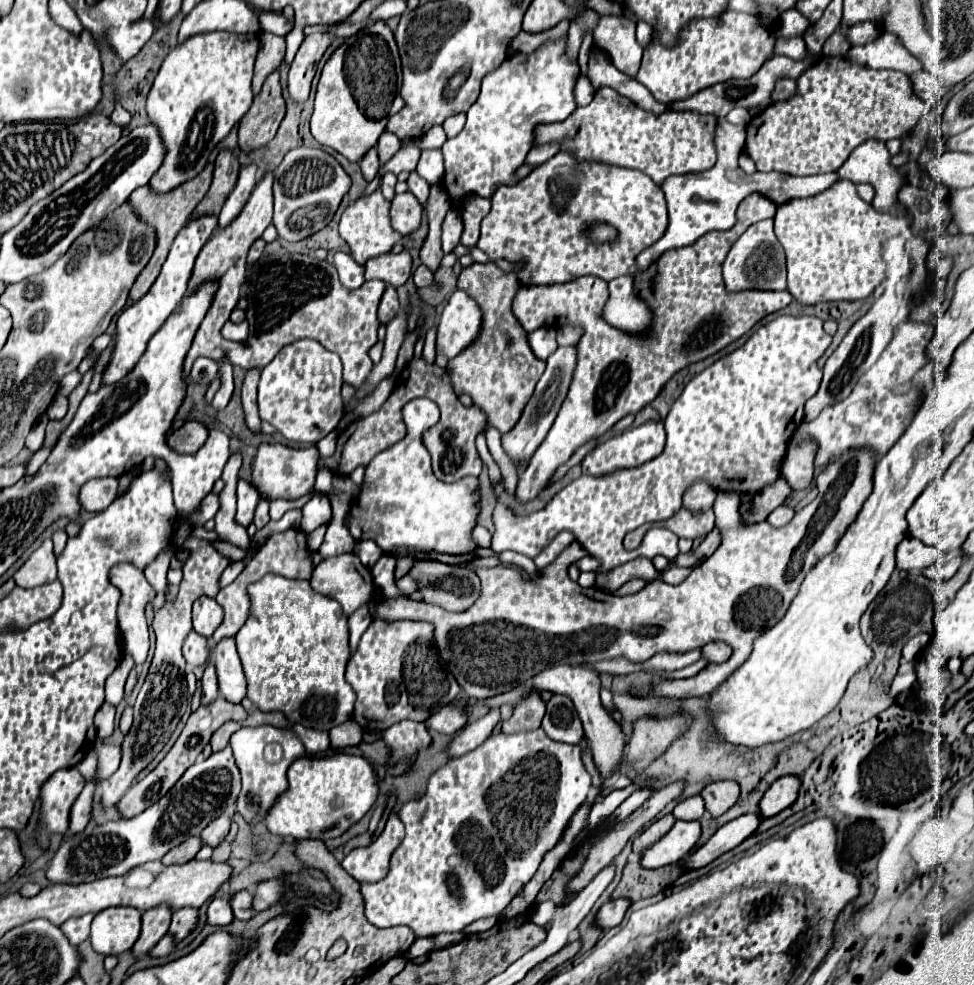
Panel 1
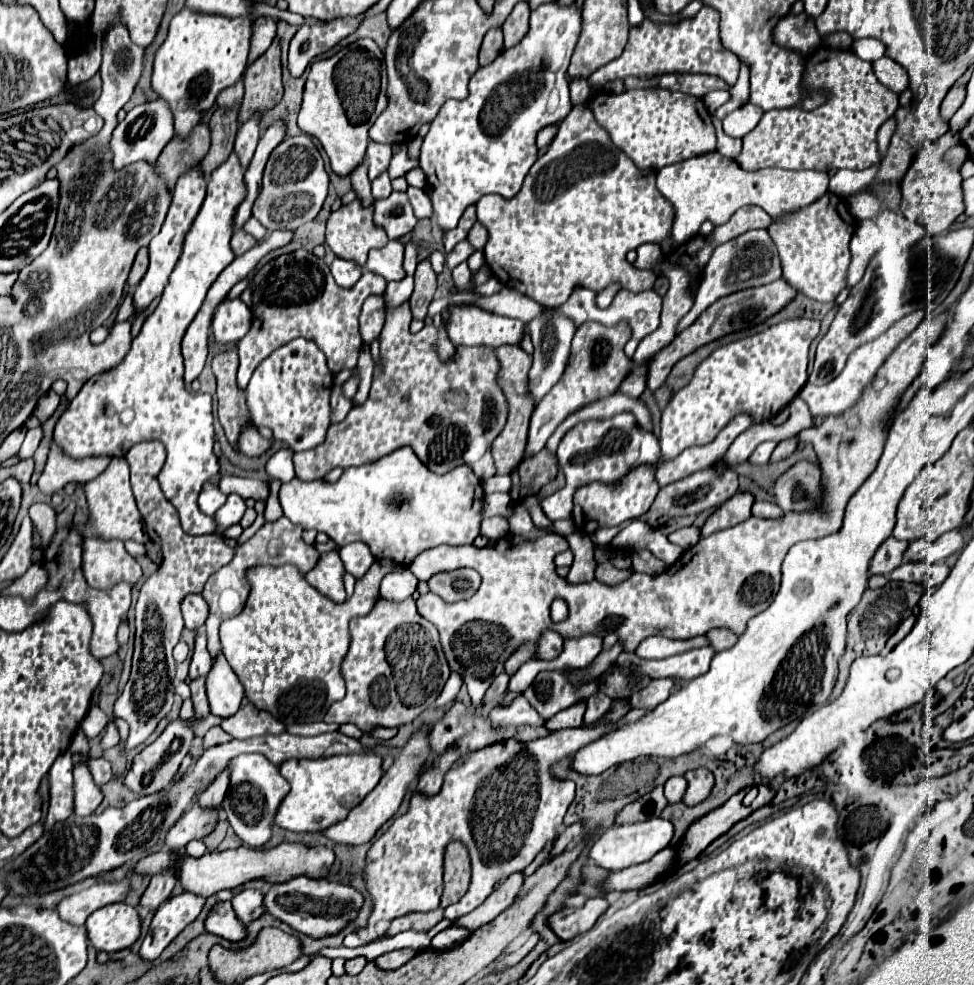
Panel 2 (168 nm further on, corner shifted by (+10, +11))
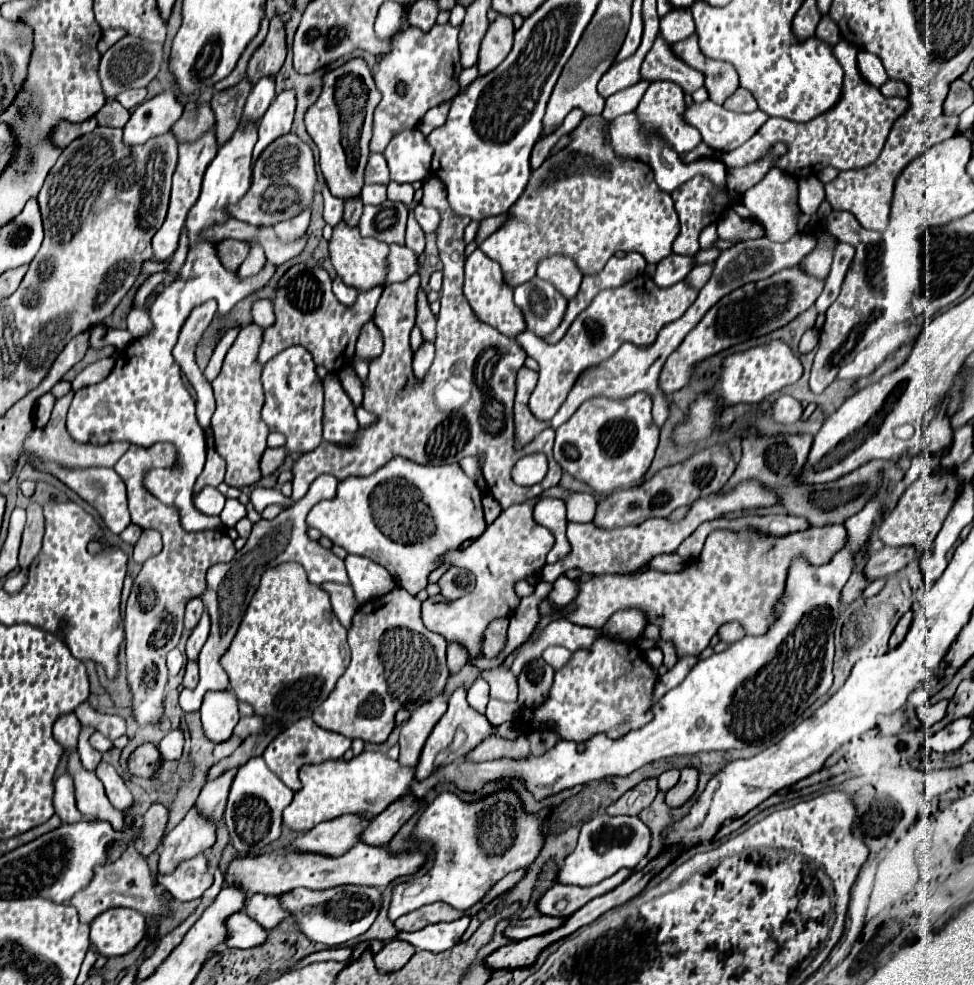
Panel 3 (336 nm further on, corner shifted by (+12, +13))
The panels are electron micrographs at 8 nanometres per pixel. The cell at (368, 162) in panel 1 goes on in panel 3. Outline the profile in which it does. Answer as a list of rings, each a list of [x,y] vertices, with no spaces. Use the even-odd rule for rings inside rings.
[[[362,199],[346,201],[342,221],[344,221],[348,227],[356,227],[356,225],[358,225],[358,221],[360,221],[360,215],[362,215]]]

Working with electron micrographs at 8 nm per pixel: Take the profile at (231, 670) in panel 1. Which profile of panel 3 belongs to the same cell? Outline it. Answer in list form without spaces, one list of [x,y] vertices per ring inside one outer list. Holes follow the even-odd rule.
[[[222,691],[222,693],[208,693],[204,697],[202,709],[202,729],[208,741],[220,743],[228,741],[232,737],[232,731],[238,723],[238,701],[232,691]]]

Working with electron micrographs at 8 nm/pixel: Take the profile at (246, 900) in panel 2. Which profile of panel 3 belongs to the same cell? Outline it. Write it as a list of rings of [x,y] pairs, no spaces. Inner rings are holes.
[[[250,895],[244,905],[244,913],[258,921],[264,929],[274,929],[290,917],[290,913],[280,905],[280,899],[272,895]]]

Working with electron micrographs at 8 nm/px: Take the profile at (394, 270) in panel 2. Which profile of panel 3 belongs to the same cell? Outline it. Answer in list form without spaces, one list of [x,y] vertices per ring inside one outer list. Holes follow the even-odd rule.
[[[390,245],[390,255],[388,255],[388,283],[402,283],[410,275],[418,271],[420,263],[418,257],[408,249],[400,245]]]

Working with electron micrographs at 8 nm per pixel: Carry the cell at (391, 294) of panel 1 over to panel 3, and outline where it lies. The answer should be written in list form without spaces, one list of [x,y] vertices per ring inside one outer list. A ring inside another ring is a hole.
[[[368,321],[360,331],[354,357],[370,363],[372,359],[376,359],[380,355],[380,349],[382,349],[382,335],[380,335],[378,327],[374,325],[374,321]]]

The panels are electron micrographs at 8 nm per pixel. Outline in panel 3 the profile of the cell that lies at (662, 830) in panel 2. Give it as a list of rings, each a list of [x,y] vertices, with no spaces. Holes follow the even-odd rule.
[[[596,815],[594,819],[582,825],[576,849],[564,859],[564,865],[558,869],[556,883],[578,885],[578,887],[596,885],[624,867],[634,869],[646,857],[648,849],[650,849],[650,831],[638,817]]]

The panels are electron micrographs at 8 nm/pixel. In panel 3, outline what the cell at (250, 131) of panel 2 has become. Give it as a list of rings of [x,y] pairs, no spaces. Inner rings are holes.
[[[266,75],[250,91],[248,101],[246,101],[246,107],[244,107],[244,117],[252,117],[254,121],[258,121],[264,115],[264,111],[268,109],[268,105],[272,103],[274,97],[276,97],[274,77],[272,75]]]

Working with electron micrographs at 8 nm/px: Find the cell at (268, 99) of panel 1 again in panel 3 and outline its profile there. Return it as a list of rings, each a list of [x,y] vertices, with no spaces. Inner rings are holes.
[[[276,15],[270,21],[270,31],[256,49],[256,53],[250,57],[248,63],[248,79],[256,83],[264,75],[276,75],[286,59],[286,33],[284,33],[284,21],[280,15]]]

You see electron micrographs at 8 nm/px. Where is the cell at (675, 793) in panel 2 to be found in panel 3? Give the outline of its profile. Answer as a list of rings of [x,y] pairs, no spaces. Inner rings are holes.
[[[670,769],[670,771],[664,771],[660,777],[658,777],[658,787],[662,791],[670,791],[680,779],[680,771],[678,769]]]

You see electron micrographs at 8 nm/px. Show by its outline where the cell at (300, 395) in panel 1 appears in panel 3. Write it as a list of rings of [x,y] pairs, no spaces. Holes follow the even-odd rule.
[[[288,347],[264,365],[262,383],[266,403],[262,419],[270,431],[278,431],[286,437],[288,451],[312,451],[322,443],[322,381],[316,375],[312,355],[304,347]]]

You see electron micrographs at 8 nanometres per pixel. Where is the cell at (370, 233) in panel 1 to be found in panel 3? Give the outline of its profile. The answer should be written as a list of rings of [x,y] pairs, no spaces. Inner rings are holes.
[[[342,221],[334,227],[332,241],[328,243],[330,261],[338,273],[338,277],[356,291],[368,291],[374,285],[386,285],[386,271],[388,271],[388,245],[376,239],[364,239],[358,227],[348,227]]]

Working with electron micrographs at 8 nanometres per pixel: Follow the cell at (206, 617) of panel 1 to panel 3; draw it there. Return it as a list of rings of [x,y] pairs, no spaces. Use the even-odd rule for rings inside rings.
[[[192,599],[186,605],[186,617],[184,617],[184,627],[186,629],[194,629],[200,621],[202,615],[202,599]]]

